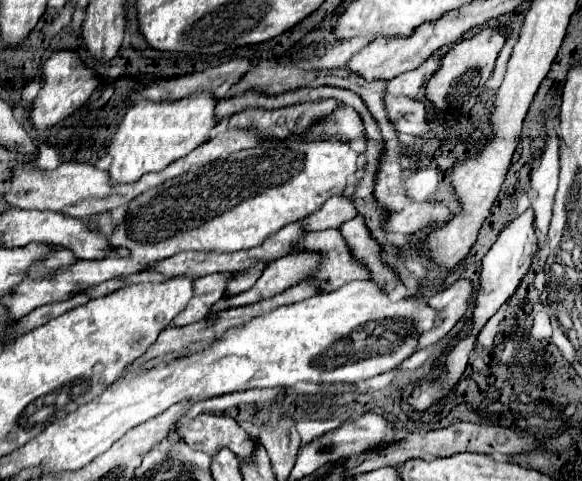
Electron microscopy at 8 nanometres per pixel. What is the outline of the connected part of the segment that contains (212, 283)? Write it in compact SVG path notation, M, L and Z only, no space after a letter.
M214 272L208 276L202 276L196 280L194 286L194 300L190 300L190 304L186 306L186 312L178 314L178 320L174 320L172 326L186 326L186 324L194 324L198 320L202 320L204 316L208 316L210 308L224 298L224 292L228 288L228 282L234 278L234 274L224 274L224 272Z

